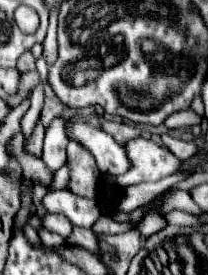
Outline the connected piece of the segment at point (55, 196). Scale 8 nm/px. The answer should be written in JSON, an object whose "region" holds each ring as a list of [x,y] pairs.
{"region":[[[70,189],[48,191],[42,203],[48,213],[62,213],[74,225],[80,225],[80,227],[92,227],[94,221],[100,217],[100,207],[96,199],[80,197]]]}

